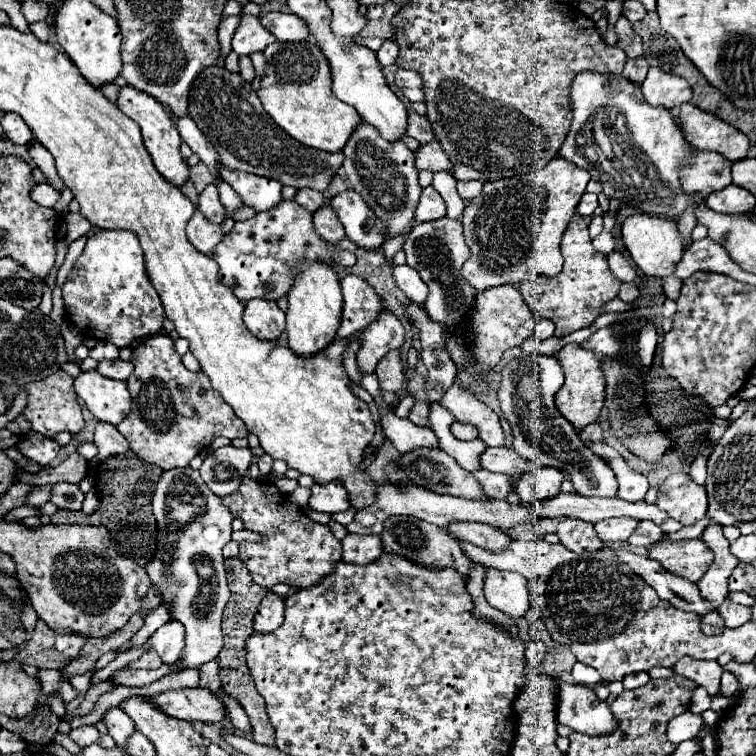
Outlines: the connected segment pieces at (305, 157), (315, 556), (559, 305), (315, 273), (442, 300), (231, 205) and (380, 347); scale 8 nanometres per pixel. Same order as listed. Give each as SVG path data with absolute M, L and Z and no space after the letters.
M217 65L205 67L197 75L197 79L191 87L191 93L189 93L189 115L199 125L199 129L209 139L209 143L215 147L221 163L231 171L247 171L247 173L253 173L259 177L275 179L281 185L291 185L295 189L309 187L315 191L325 191L327 185L333 181L337 169L343 165L343 159L345 159L343 153L319 151L319 149L307 147L307 145L295 141L293 137L289 137L263 109L257 93L251 89L251 85L243 83L239 73L229 73L225 67L217 67Z
M245 477L239 489L221 501L233 517L239 517L245 523L247 531L265 535L265 543L239 543L239 559L245 563L257 585L271 589L277 583L285 583L289 587L307 589L331 575L341 561L341 541L333 537L331 529L311 521L305 511L291 503L273 483L261 485L251 477Z
M581 215L571 219L571 227L563 233L563 247L561 247L565 265L563 271L555 279L533 279L527 283L519 283L519 291L531 311L539 317L551 319L557 329L555 337L567 337L569 333L591 327L593 321L603 313L603 305L617 297L621 281L609 271L607 255L599 253L591 245L591 237L587 231L587 221Z
M323 263L303 265L301 273L297 273L295 285L289 291L289 311L287 311L289 349L299 357L313 357L323 349L327 349L327 345L337 337L341 311L343 311L341 285L333 267L327 267Z
M443 217L435 223L417 223L411 229L403 251L407 255L407 265L413 267L429 287L429 295L425 299L427 315L437 321L445 333L459 331L459 327L463 327L467 319L467 313L471 313L471 309L475 307L477 295L477 289L473 289L461 275L461 267L471 255L463 237L461 221Z
M219 179L219 181L217 181L217 189L219 189L219 195L221 195L221 203L227 207L227 217L231 217L235 209L243 207L239 195L235 193L235 189L233 189L227 181Z
M383 311L383 315L379 315L379 319L371 323L371 327L367 327L361 339L363 347L357 353L357 363L361 375L367 375L375 371L377 363L391 349L399 349L405 343L405 329L393 313Z

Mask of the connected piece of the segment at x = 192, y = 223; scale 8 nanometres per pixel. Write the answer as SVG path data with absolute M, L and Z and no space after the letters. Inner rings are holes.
M195 209L193 217L191 217L189 223L187 223L187 239L191 241L191 245L193 245L197 251L201 251L201 253L211 255L221 237L223 237L221 225L209 223L209 221L203 217L203 213L201 213L199 209Z

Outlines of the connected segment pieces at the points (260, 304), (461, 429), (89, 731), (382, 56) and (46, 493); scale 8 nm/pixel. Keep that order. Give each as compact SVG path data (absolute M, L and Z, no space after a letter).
M265 299L245 303L243 321L247 329L261 341L277 341L277 337L285 331L285 313L277 307L277 303Z
M455 421L455 423L451 425L451 433L453 433L453 437L459 439L459 441L473 441L473 439L479 437L479 429L477 429L475 425L471 425L471 423L461 423L461 421Z
M83 725L77 729L71 729L69 737L79 745L79 747L87 747L91 743L95 743L99 739L99 731L93 725Z
M383 41L381 49L377 51L377 61L387 67L387 65L393 65L395 59L397 59L397 53L399 53L399 47L395 41Z
M53 485L35 487L35 489L29 493L27 503L31 503L31 505L45 505L45 503L49 501L49 497L51 497L51 489L53 489Z

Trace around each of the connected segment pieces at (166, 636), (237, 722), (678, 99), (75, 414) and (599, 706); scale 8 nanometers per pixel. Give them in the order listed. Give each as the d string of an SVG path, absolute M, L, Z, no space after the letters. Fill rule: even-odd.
M179 621L165 623L163 627L159 627L159 631L155 631L149 637L149 643L159 653L161 661L167 663L169 667L173 667L175 673L179 673L181 663L177 663L177 661L181 659L181 653L185 647L185 627Z
M217 691L217 695L219 695L219 699L223 701L223 705L225 705L225 709L227 709L227 717L231 719L231 723L235 725L235 729L239 729L239 731L243 731L243 733L245 733L245 731L251 733L251 723L249 723L249 719L247 719L243 707L237 703L237 699L227 697L227 693L221 693L221 691Z
M659 67L649 69L647 79L641 85L641 91L649 105L665 109L675 109L683 103L689 103L693 95L691 85L683 77L665 73Z
M57 371L55 375L49 375L47 379L39 381L39 383L29 383L27 387L15 387L15 385L3 385L5 395L15 397L21 389L29 391L29 403L23 411L23 415L27 417L27 421L31 423L31 429L45 435L45 437L55 437L61 431L69 431L69 433L79 433L85 425L83 415L81 415L81 405L77 401L77 395L73 391L73 377L69 377L65 371Z
M557 683L557 721L585 735L605 735L615 719L605 701L599 701L589 685Z

